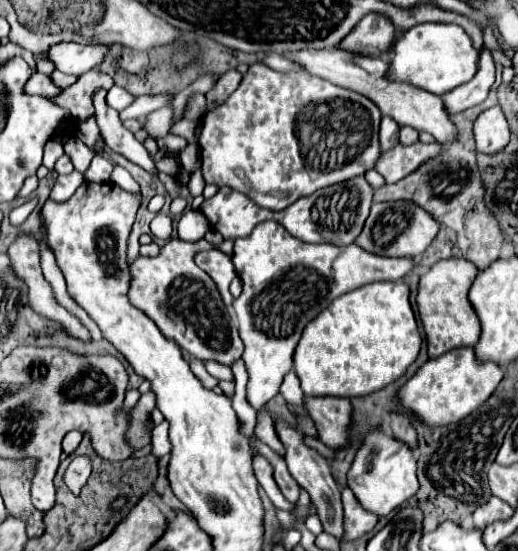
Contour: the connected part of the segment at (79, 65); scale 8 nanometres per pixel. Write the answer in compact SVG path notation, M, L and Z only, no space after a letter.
M59 42L47 48L47 56L51 56L51 64L57 70L73 76L81 76L95 68L103 56L107 54L107 46L83 46L73 42Z

